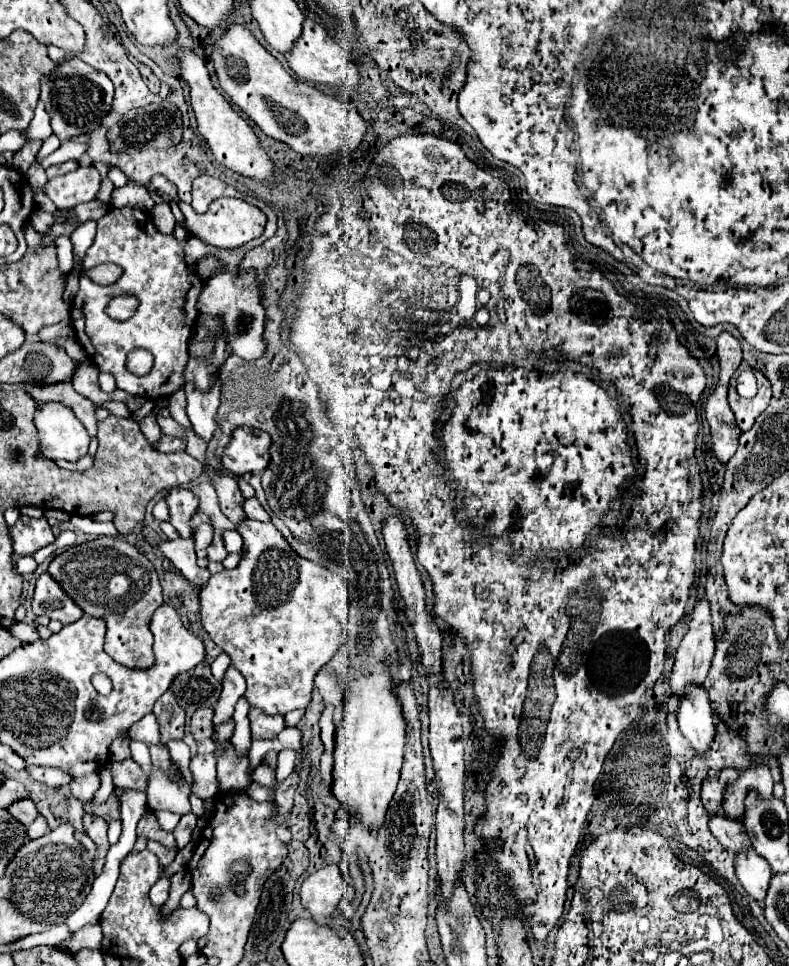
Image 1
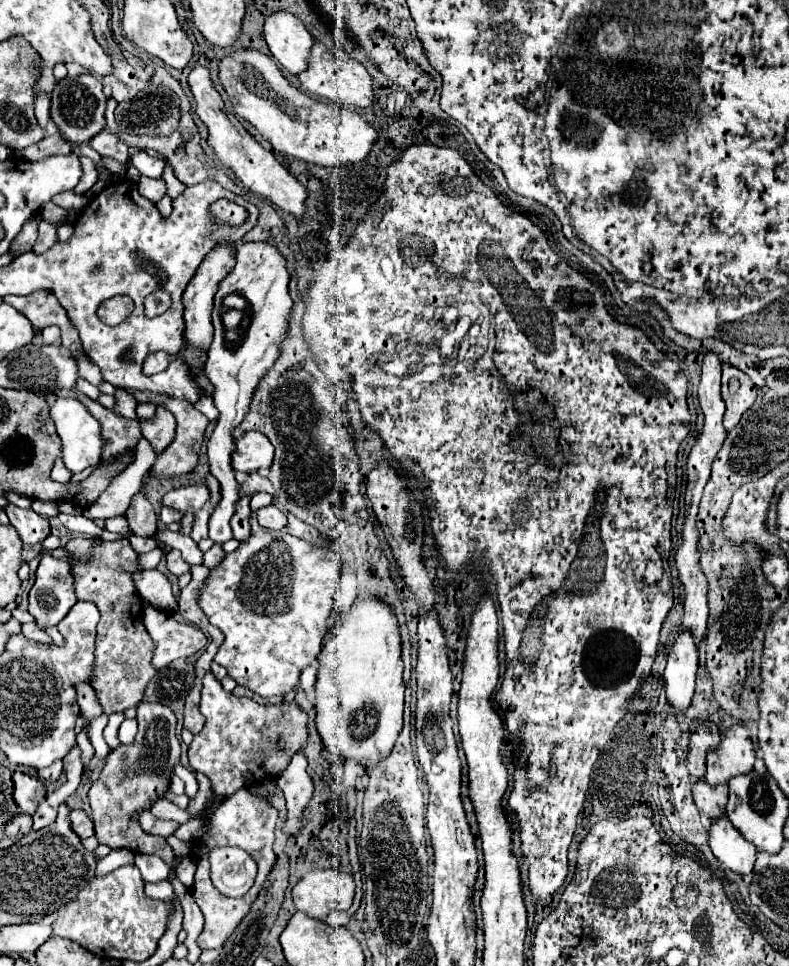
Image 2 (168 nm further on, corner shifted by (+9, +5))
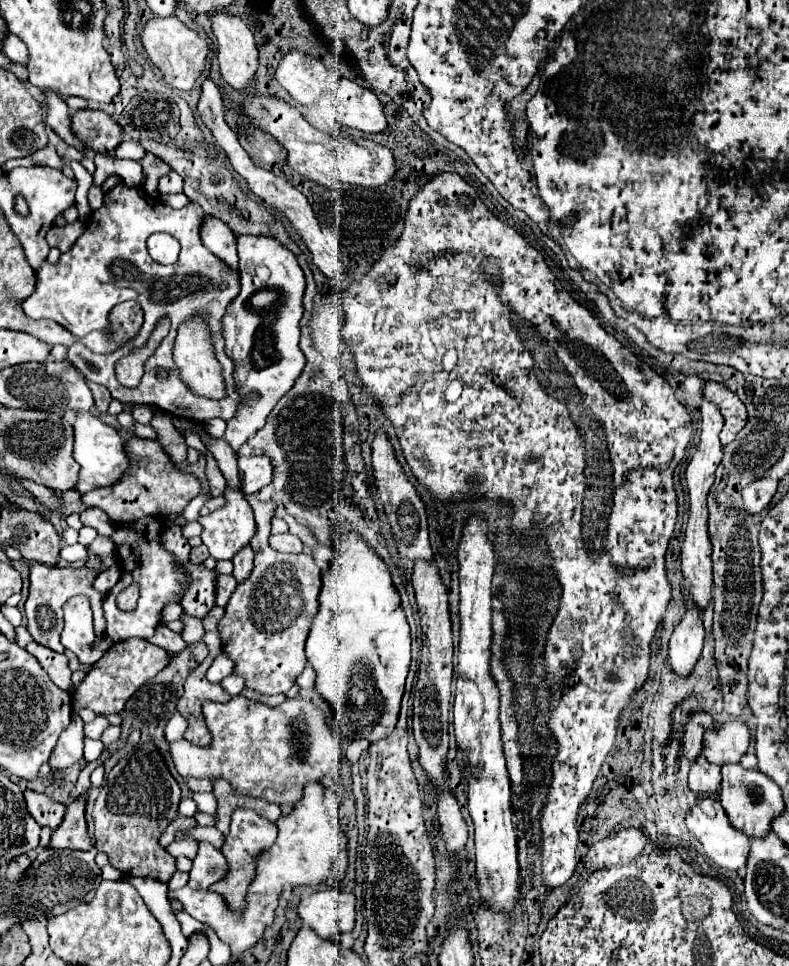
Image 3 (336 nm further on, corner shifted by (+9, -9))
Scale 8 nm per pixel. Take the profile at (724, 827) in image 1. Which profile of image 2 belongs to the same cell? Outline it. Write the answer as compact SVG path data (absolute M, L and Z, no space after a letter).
M699 780L693 784L693 800L697 808L707 818L719 818L725 814L727 804L727 784L723 786L709 786L707 780Z

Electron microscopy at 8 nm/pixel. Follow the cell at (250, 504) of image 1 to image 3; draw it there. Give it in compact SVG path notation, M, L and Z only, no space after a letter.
M285 532L285 534L271 534L269 536L269 544L277 552L301 552L303 550L303 542L297 536L289 534L289 532Z

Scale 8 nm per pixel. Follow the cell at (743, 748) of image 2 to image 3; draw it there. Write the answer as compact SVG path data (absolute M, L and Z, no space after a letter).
M741 720L715 724L715 732L707 732L703 740L703 756L709 764L739 764L749 748L749 728Z

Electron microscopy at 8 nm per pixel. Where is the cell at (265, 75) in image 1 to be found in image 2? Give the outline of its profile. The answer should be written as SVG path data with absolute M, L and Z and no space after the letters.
M251 48L235 50L229 58L223 58L219 62L219 78L233 102L235 114L253 124L277 152L319 166L357 164L371 152L377 140L375 128L359 114L337 104L323 104L309 98L283 78L269 56Z

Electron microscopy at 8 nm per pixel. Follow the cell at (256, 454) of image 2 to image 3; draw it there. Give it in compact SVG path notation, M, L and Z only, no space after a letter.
M239 456L239 478L241 490L245 494L257 494L263 486L271 482L271 474L273 466L269 456Z

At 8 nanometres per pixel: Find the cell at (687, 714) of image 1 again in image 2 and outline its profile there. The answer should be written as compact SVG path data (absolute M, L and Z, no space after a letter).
M681 630L675 644L669 648L669 660L665 668L667 698L675 710L687 710L695 692L697 676L697 646L689 630Z

